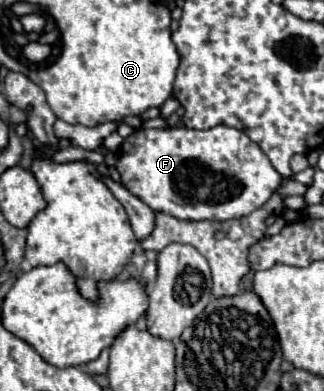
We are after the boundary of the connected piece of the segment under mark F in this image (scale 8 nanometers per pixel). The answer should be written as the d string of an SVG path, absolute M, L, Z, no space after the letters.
M224 125L206 131L136 129L124 139L116 169L122 185L150 209L194 221L242 219L262 207L282 183L280 173L258 145L246 133Z

